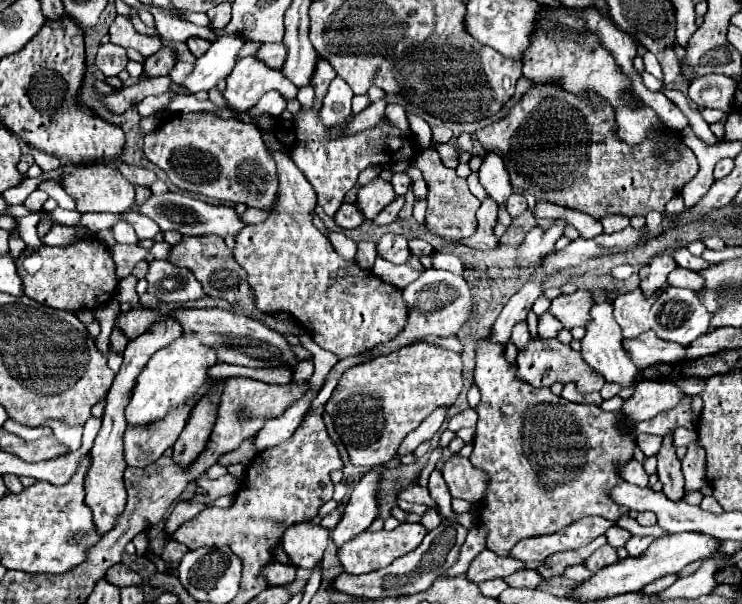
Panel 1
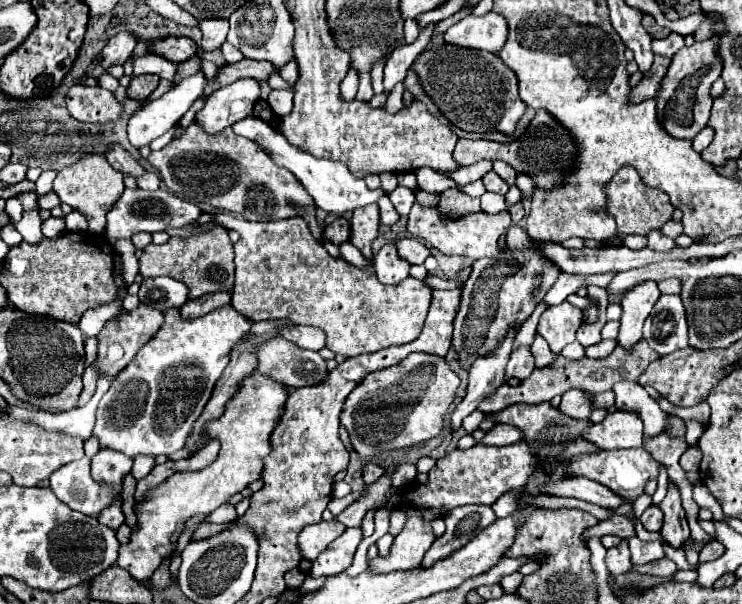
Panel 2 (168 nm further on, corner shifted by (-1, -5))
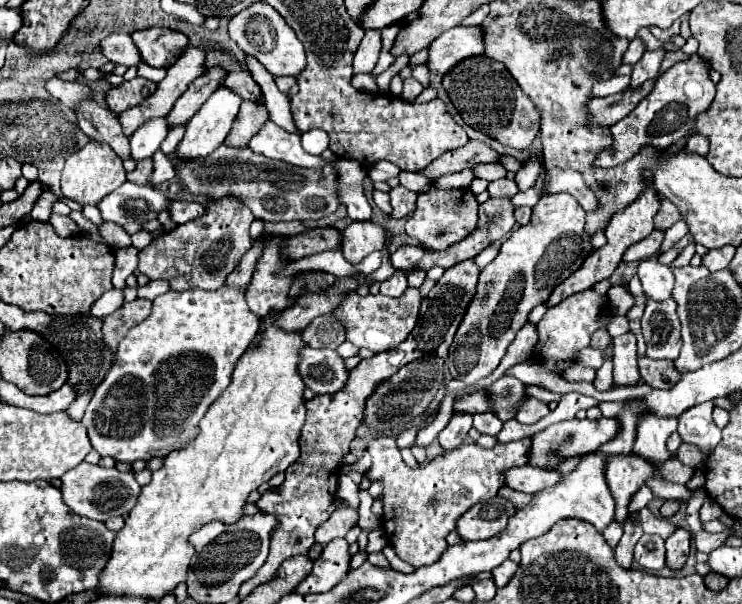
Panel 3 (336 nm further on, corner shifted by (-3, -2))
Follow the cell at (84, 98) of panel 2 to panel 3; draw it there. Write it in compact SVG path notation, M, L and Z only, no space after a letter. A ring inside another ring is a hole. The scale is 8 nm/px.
M51 77L45 81L45 91L49 91L51 97L59 99L63 105L67 105L71 109L75 109L81 101L91 99L91 91L87 85L77 83L77 81L73 81L73 83L61 81L57 77Z

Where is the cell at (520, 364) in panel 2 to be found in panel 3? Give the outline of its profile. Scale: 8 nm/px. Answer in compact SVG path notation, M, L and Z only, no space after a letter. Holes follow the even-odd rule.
M503 375L501 379L497 379L495 383L491 383L485 389L485 395L491 397L493 401L493 413L507 423L509 419L515 417L515 409L521 403L521 399L525 397L525 385L509 375Z

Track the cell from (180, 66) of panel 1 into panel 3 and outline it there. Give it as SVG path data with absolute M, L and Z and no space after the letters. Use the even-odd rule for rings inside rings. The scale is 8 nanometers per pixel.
M113 33L99 43L99 49L111 63L121 63L127 67L141 63L139 51L137 51L137 47L133 47L133 41L129 35Z

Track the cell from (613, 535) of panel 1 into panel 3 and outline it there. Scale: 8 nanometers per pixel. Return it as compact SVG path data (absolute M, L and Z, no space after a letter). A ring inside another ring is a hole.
M611 523L605 531L603 531L603 537L605 537L605 541L607 541L607 545L609 547L617 547L617 543L619 543L619 539L621 539L621 535L623 535L623 527L619 525L619 523Z

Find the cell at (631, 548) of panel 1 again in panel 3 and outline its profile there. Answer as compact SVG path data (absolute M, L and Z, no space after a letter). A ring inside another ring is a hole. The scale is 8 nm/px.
M643 535L635 547L635 563L645 571L665 567L665 541L659 535Z

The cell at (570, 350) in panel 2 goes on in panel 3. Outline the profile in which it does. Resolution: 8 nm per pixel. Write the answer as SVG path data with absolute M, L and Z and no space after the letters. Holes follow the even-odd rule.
M587 347L587 349L579 351L577 357L579 357L579 359L577 359L579 365L587 365L587 367L593 367L593 369L599 369L599 367L603 365L603 357L605 357L605 353L599 351L599 349Z

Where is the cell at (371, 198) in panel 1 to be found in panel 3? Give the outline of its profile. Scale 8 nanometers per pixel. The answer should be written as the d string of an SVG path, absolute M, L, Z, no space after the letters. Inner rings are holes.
M353 221L343 231L341 253L349 263L355 265L363 257L373 253L375 249L383 249L383 245L385 245L385 231L379 225L375 225L371 221L367 221L367 223Z

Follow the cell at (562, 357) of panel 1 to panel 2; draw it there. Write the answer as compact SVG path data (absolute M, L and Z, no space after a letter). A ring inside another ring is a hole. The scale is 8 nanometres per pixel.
M641 338L641 342L637 342L637 346L633 346L633 350L625 350L623 346L617 346L613 350L613 354L609 354L607 358L601 358L601 360L593 360L593 358L569 360L563 354L557 354L557 358L551 366L535 368L531 372L531 376L527 380L523 380L519 386L501 385L495 390L495 394L491 394L489 398L485 398L479 404L479 408L481 408L481 412L489 414L489 412L503 410L503 408L507 408L511 404L517 404L517 402L527 402L527 404L549 402L549 400L553 400L553 396L557 396L557 394L561 396L571 388L579 388L579 390L589 392L589 394L599 394L599 392L611 390L611 386L619 380L637 382L639 376L645 372L645 368L657 358L659 358L659 354L653 354L653 350L649 350L649 344L643 338Z

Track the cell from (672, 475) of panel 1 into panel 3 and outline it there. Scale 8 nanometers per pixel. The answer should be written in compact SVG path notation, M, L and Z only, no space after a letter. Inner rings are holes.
M677 529L667 541L667 567L669 569L683 569L689 557L689 533L685 529Z

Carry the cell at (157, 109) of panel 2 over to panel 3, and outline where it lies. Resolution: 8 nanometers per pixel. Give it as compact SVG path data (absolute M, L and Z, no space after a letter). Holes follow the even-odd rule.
M149 119L143 123L131 137L131 157L135 161L153 157L163 139L167 137L167 121L165 119Z

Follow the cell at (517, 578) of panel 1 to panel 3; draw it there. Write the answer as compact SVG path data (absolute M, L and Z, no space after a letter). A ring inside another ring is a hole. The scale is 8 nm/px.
M507 559L507 563L503 563L503 567L495 567L495 571L491 571L495 585L505 587L509 583L509 579L515 575L515 571L517 571L517 563L511 559Z

